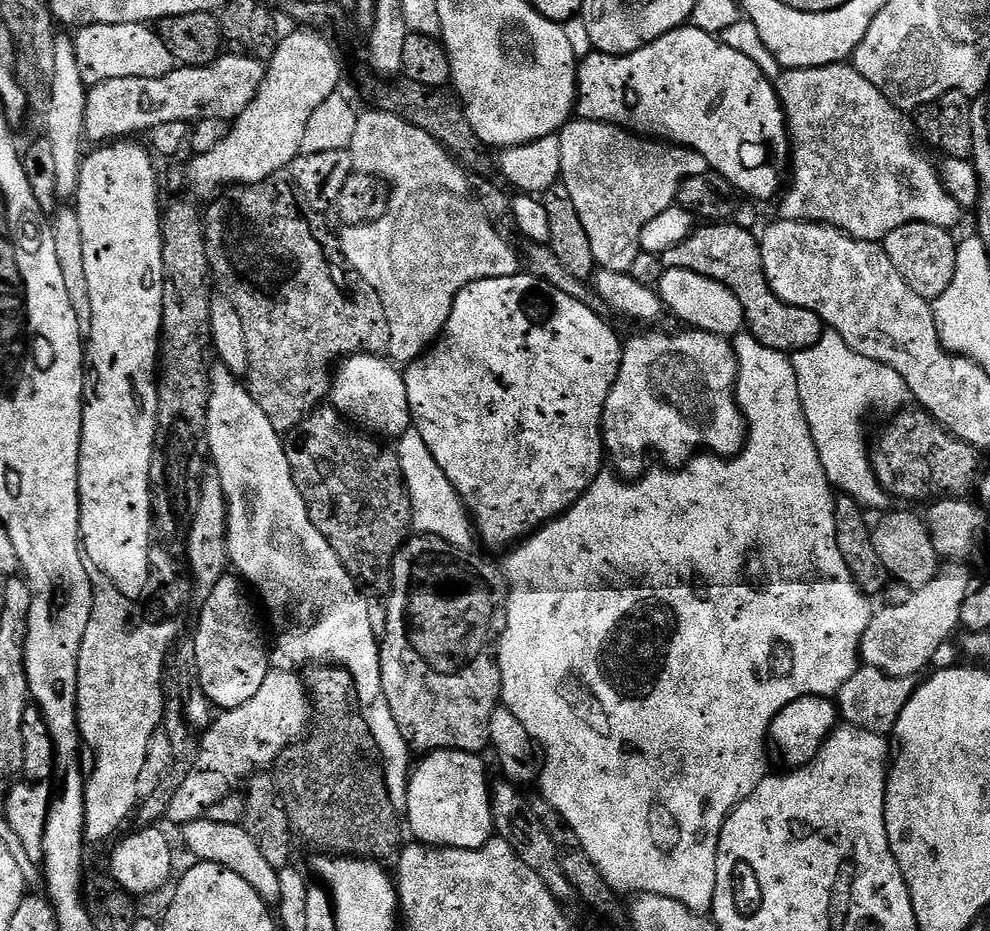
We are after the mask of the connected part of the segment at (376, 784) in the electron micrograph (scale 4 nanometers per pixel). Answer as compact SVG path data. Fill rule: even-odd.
M316 666L311 671L306 676L306 683L312 698L314 727L299 744L285 750L274 765L278 791L284 797L292 831L324 854L359 856L361 860L377 862L395 861L406 844L405 829L401 813L400 816L396 813L396 804L392 801L393 789L381 754L370 734L370 726L366 726L366 718L360 712L354 678L342 666Z

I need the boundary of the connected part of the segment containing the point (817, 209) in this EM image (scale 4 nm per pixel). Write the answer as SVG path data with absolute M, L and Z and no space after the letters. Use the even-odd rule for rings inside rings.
M851 63L821 68L789 68L781 71L774 83L784 108L784 119L788 122L792 172L792 181L789 184L787 181L778 200L779 219L828 224L855 240L877 242L885 240L890 230L914 222L955 229L962 209L944 189L937 165L932 165L918 149L912 148L913 121L870 82L866 82Z

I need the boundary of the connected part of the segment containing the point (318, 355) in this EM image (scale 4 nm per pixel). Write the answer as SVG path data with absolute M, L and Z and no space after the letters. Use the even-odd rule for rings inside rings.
M275 172L273 176L257 184L229 186L223 189L222 194L217 195L209 204L212 205L206 208L204 216L206 254L210 258L213 281L218 285L223 296L230 298L230 302L234 302L234 310L238 310L238 318L242 318L242 331L246 333L246 350L250 350L246 377L247 390L254 398L254 402L258 402L258 406L262 406L262 410L266 410L266 418L270 418L270 426L274 426L274 430L281 434L290 433L311 412L315 412L329 399L334 369L338 362L349 356L361 354L379 356L387 353L390 346L390 322L386 322L386 310L382 310L382 302L376 291L348 265L348 260L339 243L333 237L331 240L326 233L320 232L321 213L308 207L307 202L302 199L300 192L296 189L296 183L292 181L291 175Z

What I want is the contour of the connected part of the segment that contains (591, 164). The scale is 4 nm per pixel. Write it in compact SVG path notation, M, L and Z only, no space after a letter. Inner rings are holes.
M573 118L560 129L558 135L562 152L560 180L566 190L570 190L570 199L574 201L574 210L578 210L578 218L582 218L582 226L590 238L590 250L597 265L606 272L628 273L630 266L634 266L634 258L638 258L642 251L640 239L642 230L646 230L646 222L650 222L650 218L658 218L662 210L676 204L680 184L686 182L686 178L703 176L709 171L706 158L702 158L702 154L693 148L645 138L614 124Z

